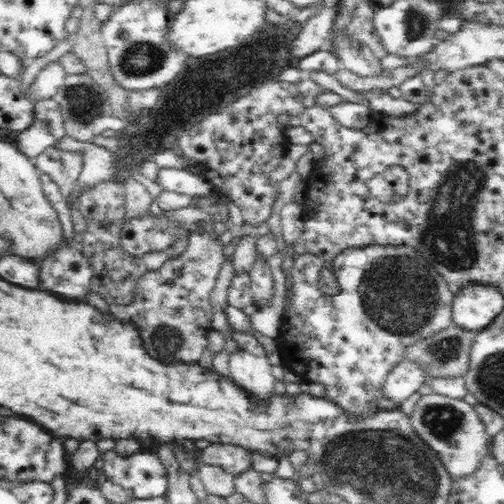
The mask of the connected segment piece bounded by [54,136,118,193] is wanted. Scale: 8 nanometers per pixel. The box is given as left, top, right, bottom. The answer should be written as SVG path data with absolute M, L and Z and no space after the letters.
M63 136L54 144L60 150L81 152L83 156L82 170L74 182L75 193L88 190L104 180L115 180L118 172L113 163L111 152L91 142L80 142L74 138Z

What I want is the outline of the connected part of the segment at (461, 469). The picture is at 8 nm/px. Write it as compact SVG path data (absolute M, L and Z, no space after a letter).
M440 393L422 395L409 421L416 436L436 453L436 459L442 463L452 482L473 475L491 452L492 435L487 431L475 406L466 400Z

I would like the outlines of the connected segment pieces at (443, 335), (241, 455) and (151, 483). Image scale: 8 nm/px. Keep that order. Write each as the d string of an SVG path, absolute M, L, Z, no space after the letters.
M453 325L408 348L405 358L419 362L430 377L465 376L477 334Z
M214 442L210 446L206 446L200 454L199 461L208 464L216 464L223 466L233 474L244 470L246 466L250 466L250 455L242 448L242 446L234 446L234 444L220 444Z
M113 448L99 453L98 466L107 478L122 486L130 497L150 498L167 492L167 468L150 448L130 456L122 456Z

